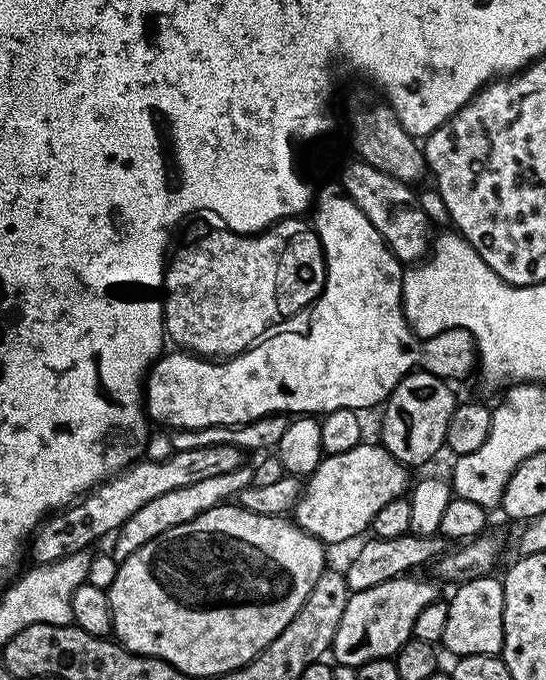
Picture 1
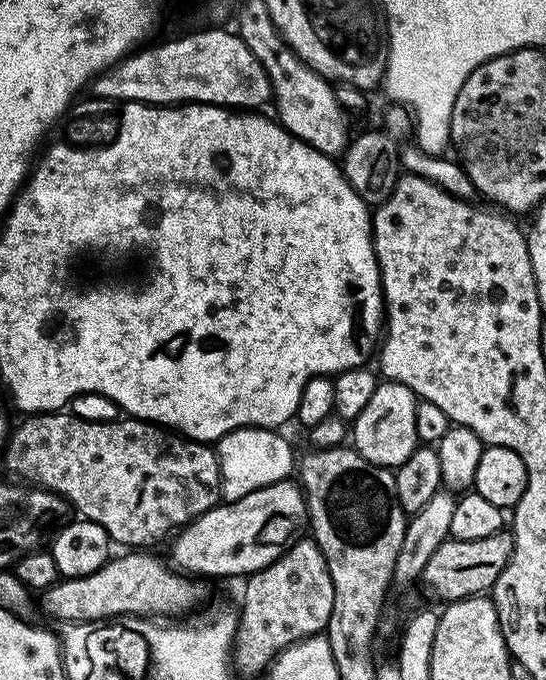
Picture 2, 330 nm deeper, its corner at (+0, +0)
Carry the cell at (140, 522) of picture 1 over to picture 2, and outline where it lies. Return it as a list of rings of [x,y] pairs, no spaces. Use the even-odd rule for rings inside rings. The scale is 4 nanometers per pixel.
[[[239,428],[225,434],[215,445],[216,461],[220,467],[220,495],[225,501],[246,498],[246,494],[254,494],[254,490],[262,490],[279,480],[287,480],[294,472],[294,456],[292,448],[279,431],[271,428]]]

